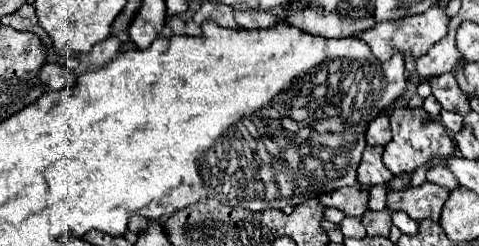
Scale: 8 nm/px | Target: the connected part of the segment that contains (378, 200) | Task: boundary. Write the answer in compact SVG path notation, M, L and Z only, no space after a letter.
M378 185L372 187L372 189L370 189L368 209L370 209L370 211L384 211L384 209L388 209L386 197L388 197L388 189L386 189L386 187L378 187Z

